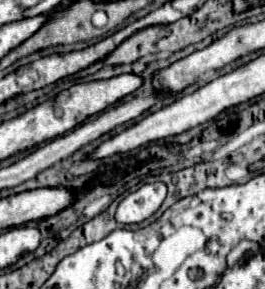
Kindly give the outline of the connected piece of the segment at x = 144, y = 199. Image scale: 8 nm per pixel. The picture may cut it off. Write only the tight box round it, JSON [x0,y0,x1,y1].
[115,182,167,224]

